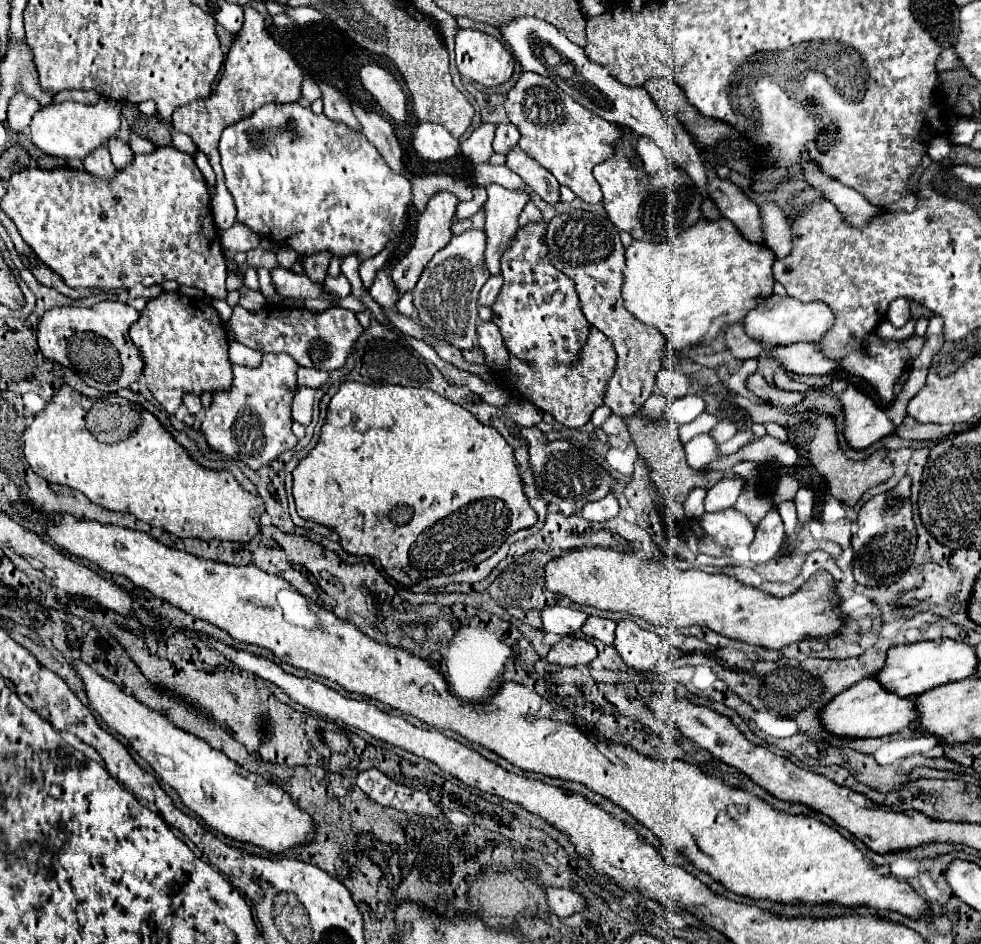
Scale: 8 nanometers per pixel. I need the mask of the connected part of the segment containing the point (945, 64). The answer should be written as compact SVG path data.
M942 50L938 62L936 62L936 70L938 72L948 72L948 70L956 70L960 68L960 60L958 54L954 50Z

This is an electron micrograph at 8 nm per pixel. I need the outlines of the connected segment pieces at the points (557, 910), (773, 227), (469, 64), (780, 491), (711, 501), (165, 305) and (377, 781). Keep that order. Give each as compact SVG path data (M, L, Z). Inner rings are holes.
M548 888L546 892L546 900L548 900L548 908L556 914L556 916L570 916L574 912L578 912L578 908L582 908L582 896L574 890L568 888Z
M764 202L760 212L768 248L776 254L776 258L786 258L792 252L792 228L788 218L774 202Z
M480 30L456 32L456 64L462 76L482 86L500 86L514 72L512 54L494 38Z
M788 472L786 476L779 479L776 494L774 495L774 503L779 504L785 500L793 500L798 492L798 480L792 472Z
M734 475L732 480L724 478L722 482L718 482L712 490L706 492L704 498L704 510L706 512L722 512L728 508L734 508L738 494L742 492L744 479L738 475Z
M162 292L148 300L128 334L142 356L142 374L148 378L150 392L168 414L176 414L186 394L200 396L232 386L228 334L216 308L208 302L184 296L182 292Z
M368 770L360 772L356 776L356 784L378 804L390 806L408 814L420 814L420 816L430 816L438 820L446 820L446 814L442 812L440 806L436 806L426 792L412 790L408 786L392 782L386 774L380 770Z

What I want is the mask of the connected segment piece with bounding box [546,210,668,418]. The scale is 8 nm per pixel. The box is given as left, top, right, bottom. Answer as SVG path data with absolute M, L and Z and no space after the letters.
M570 212L556 216L548 224L548 248L552 264L576 282L578 298L584 316L594 328L598 328L614 346L616 368L608 380L604 404L618 416L626 418L638 412L646 398L654 390L656 372L662 368L666 352L666 340L662 340L656 328L640 324L622 308L622 272L624 272L624 246L616 226L594 212Z

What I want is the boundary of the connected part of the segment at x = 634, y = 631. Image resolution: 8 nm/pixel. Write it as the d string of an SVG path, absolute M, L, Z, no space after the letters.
M620 620L616 626L616 650L624 664L636 672L658 672L660 664L670 660L670 644L654 632L642 630L632 620Z

